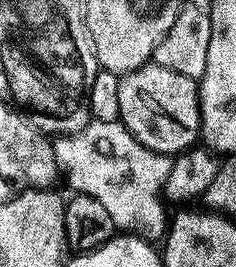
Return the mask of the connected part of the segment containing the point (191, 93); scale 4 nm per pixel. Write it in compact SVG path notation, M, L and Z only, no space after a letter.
M152 63L141 65L121 77L119 120L144 148L168 155L184 153L198 144L201 135L201 95L198 82L187 75L179 75L179 71L170 71L167 67Z

